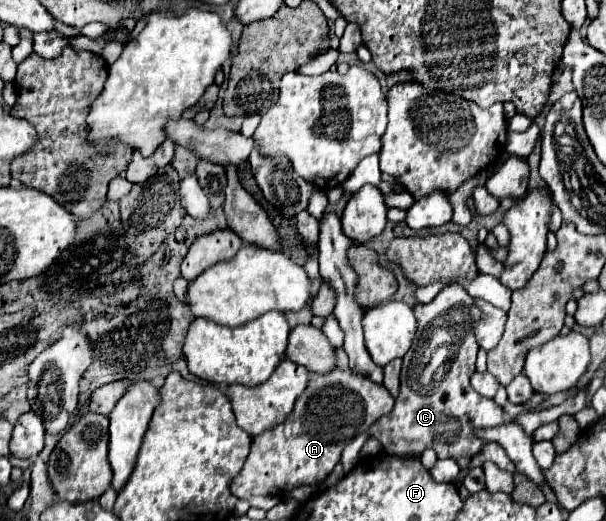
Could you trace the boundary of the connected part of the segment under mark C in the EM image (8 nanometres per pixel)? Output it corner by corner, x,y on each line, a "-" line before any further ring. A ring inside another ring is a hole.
450,284
444,286
432,302
416,304
414,314
418,330
404,356
400,394
390,416
376,420
368,434
380,440
388,454
396,456
420,456
426,448
432,448
438,458
472,458
482,448
482,440
476,438
472,430
504,422
502,408
494,400
482,398
470,386
478,352
474,324
480,310
460,284

